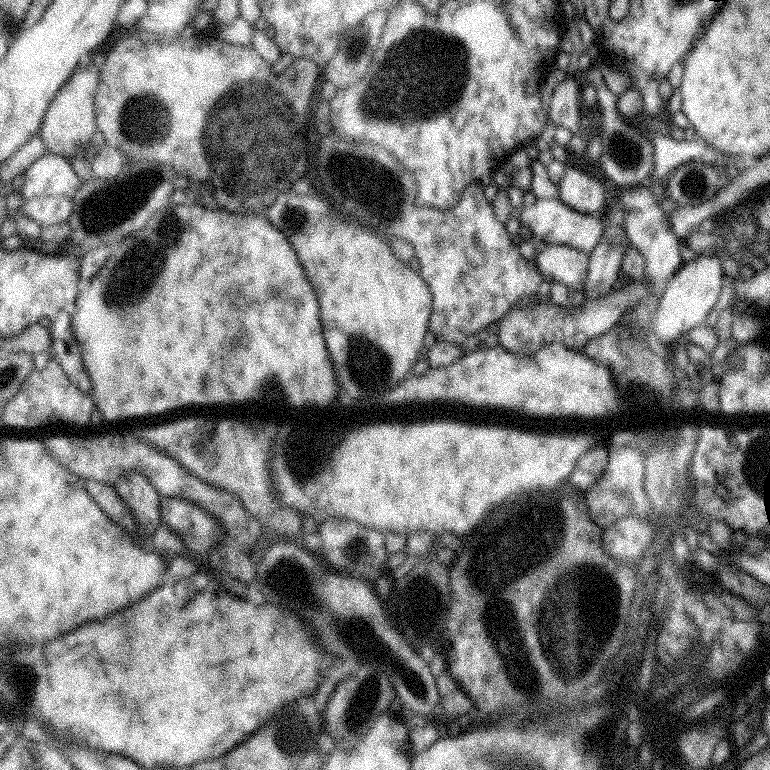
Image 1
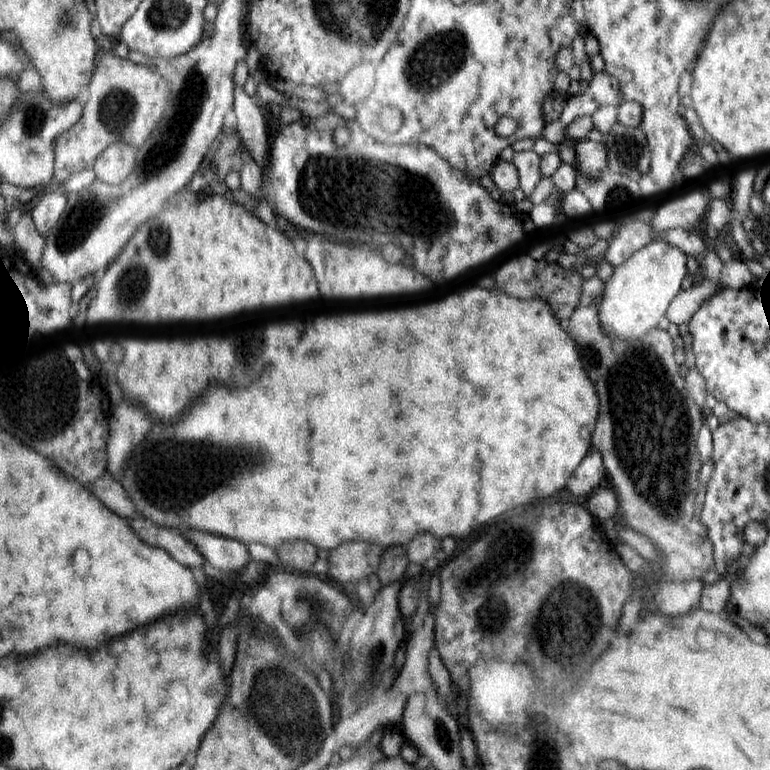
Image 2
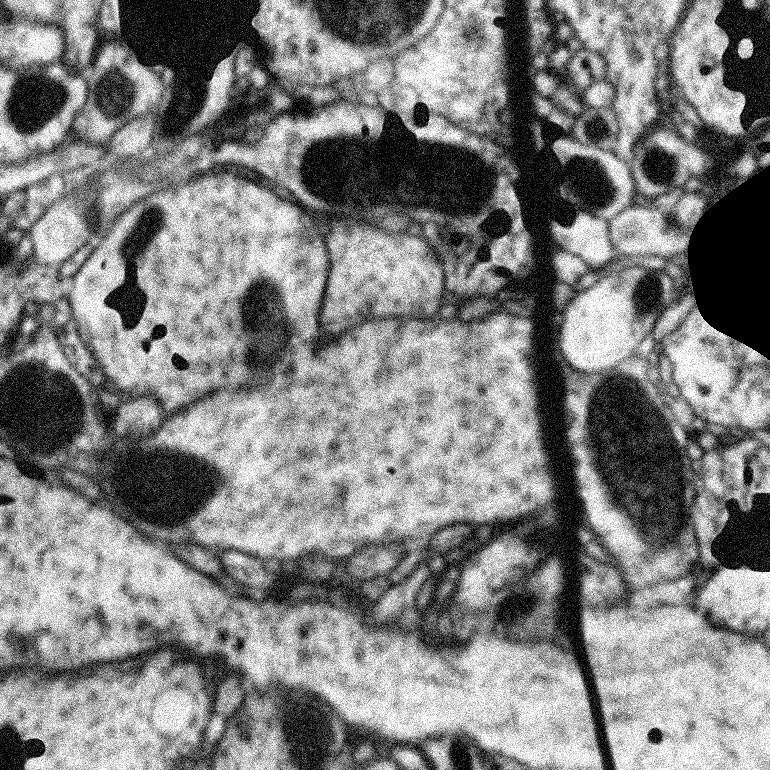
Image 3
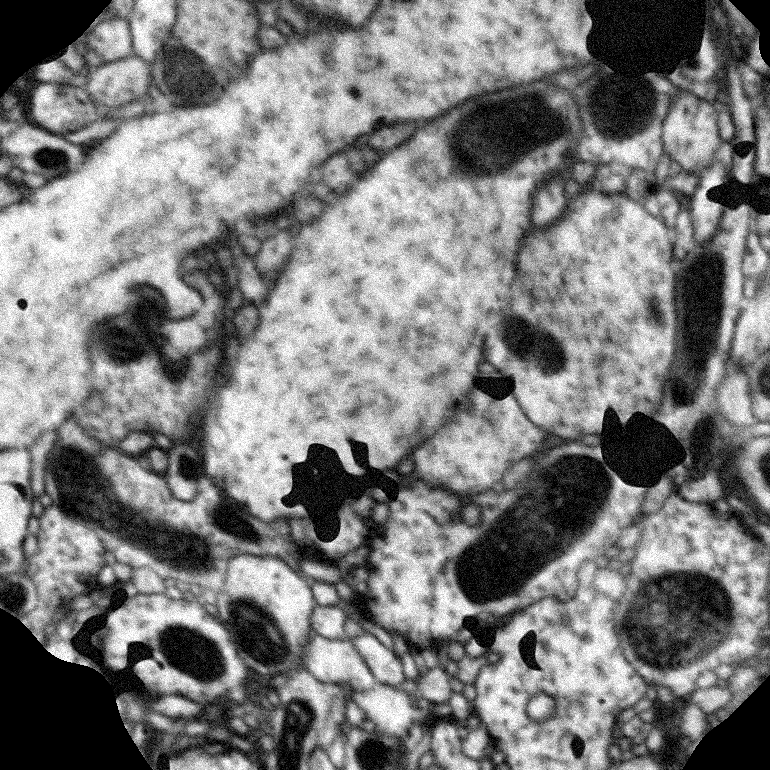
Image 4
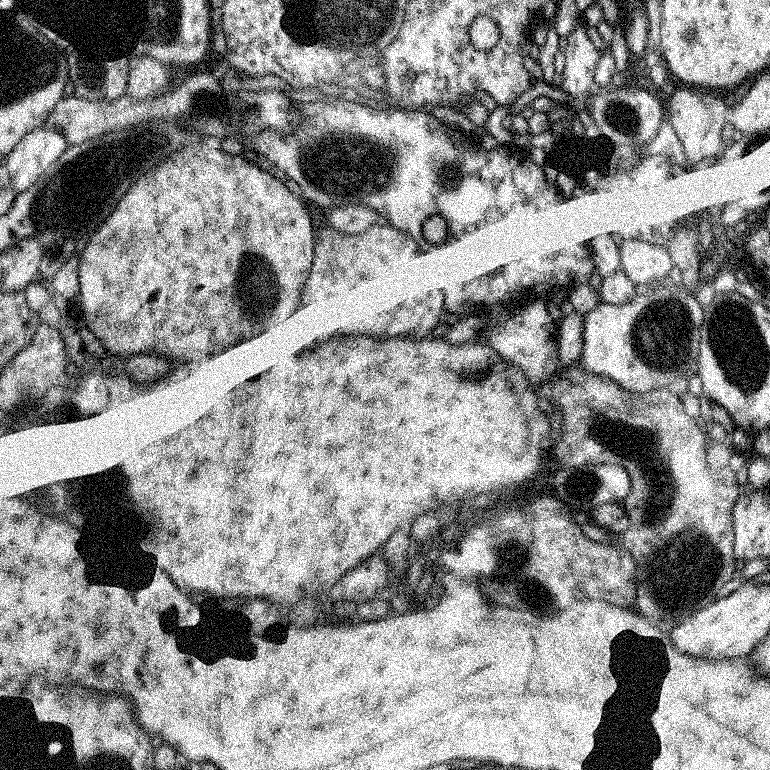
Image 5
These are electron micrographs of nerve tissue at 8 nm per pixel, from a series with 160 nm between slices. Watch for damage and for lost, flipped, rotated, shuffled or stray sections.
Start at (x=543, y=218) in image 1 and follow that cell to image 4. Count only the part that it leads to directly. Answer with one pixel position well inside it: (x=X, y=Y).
(x=324, y=660)

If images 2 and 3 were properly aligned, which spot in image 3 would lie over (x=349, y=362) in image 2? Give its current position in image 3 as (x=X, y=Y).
(x=375, y=381)

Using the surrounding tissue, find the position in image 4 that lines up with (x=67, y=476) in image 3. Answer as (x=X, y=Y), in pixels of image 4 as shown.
(x=548, y=86)

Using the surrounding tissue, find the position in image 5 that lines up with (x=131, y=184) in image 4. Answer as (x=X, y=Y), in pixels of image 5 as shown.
(x=427, y=713)

